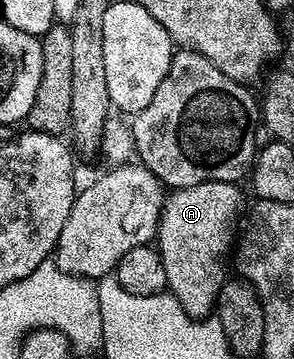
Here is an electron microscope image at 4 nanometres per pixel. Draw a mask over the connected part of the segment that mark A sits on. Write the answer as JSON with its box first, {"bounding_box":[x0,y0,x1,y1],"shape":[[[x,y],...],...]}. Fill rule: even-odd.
{"bounding_box":[154,182,244,317],"shape":[[[202,182],[198,186],[169,191],[164,197],[154,244],[162,258],[162,266],[166,266],[167,291],[190,317],[211,315],[229,275],[230,253],[242,220],[240,203],[244,196],[240,187],[236,182]]]}

